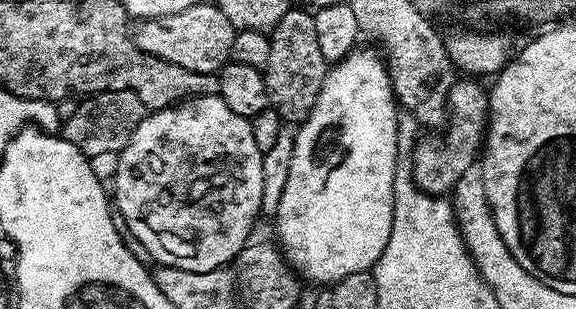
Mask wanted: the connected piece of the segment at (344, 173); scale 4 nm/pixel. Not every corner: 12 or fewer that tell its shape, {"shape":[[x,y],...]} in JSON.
{"shape":[[384,57],[332,63],[276,241],[306,283],[372,271],[393,223]]}

